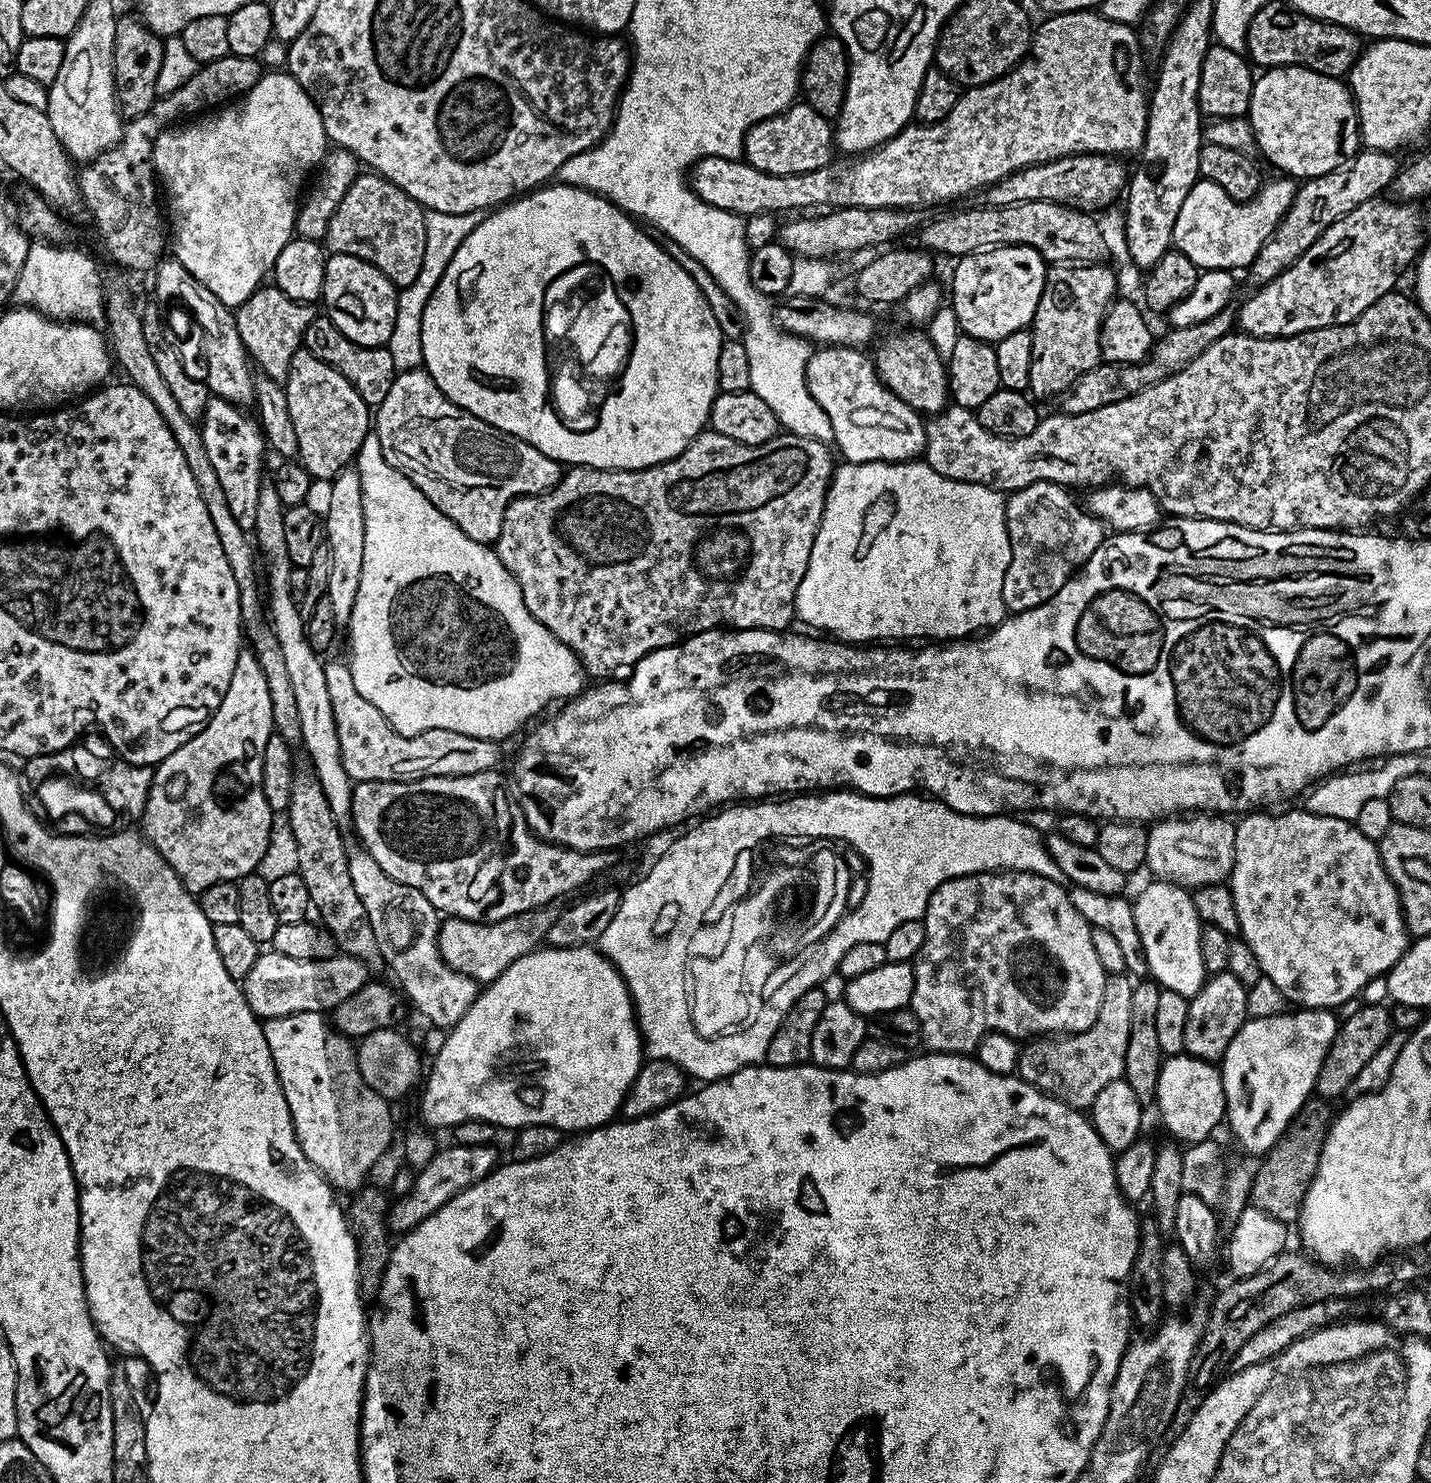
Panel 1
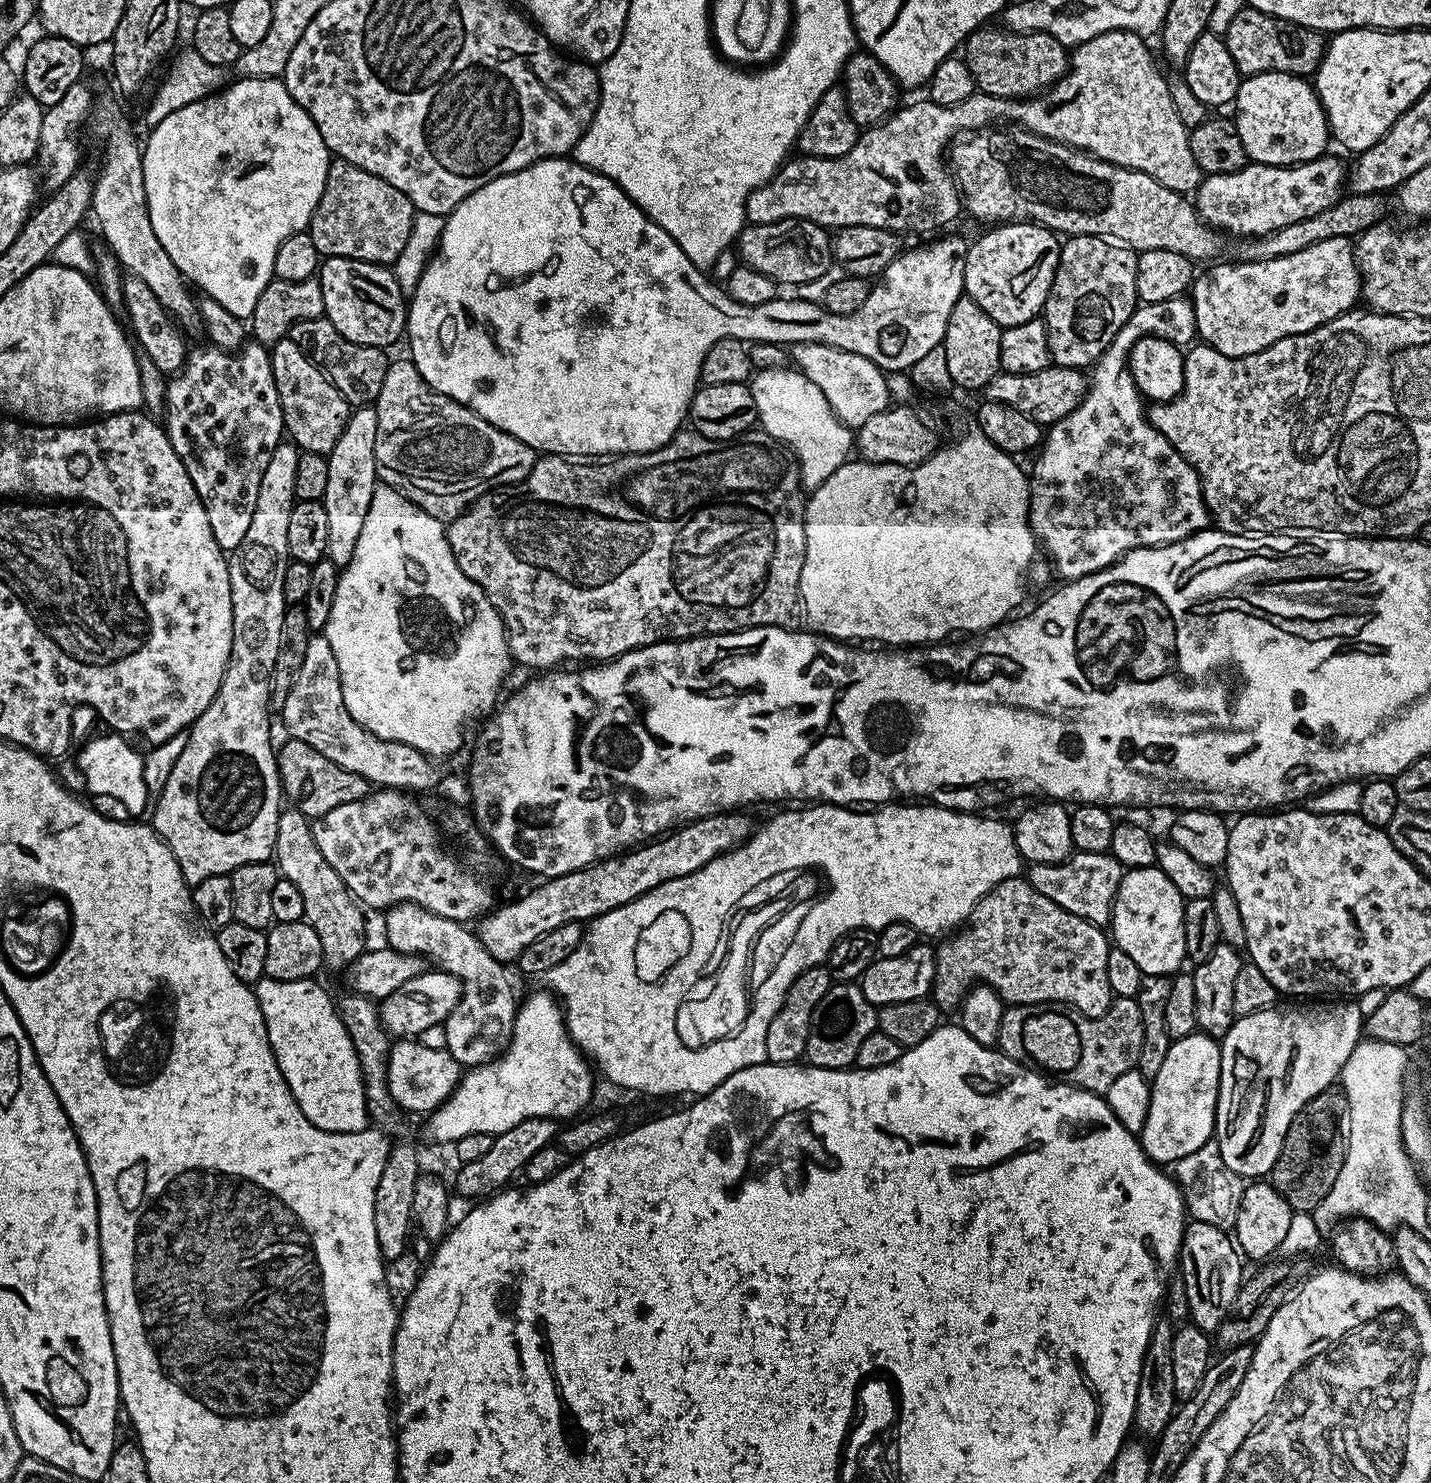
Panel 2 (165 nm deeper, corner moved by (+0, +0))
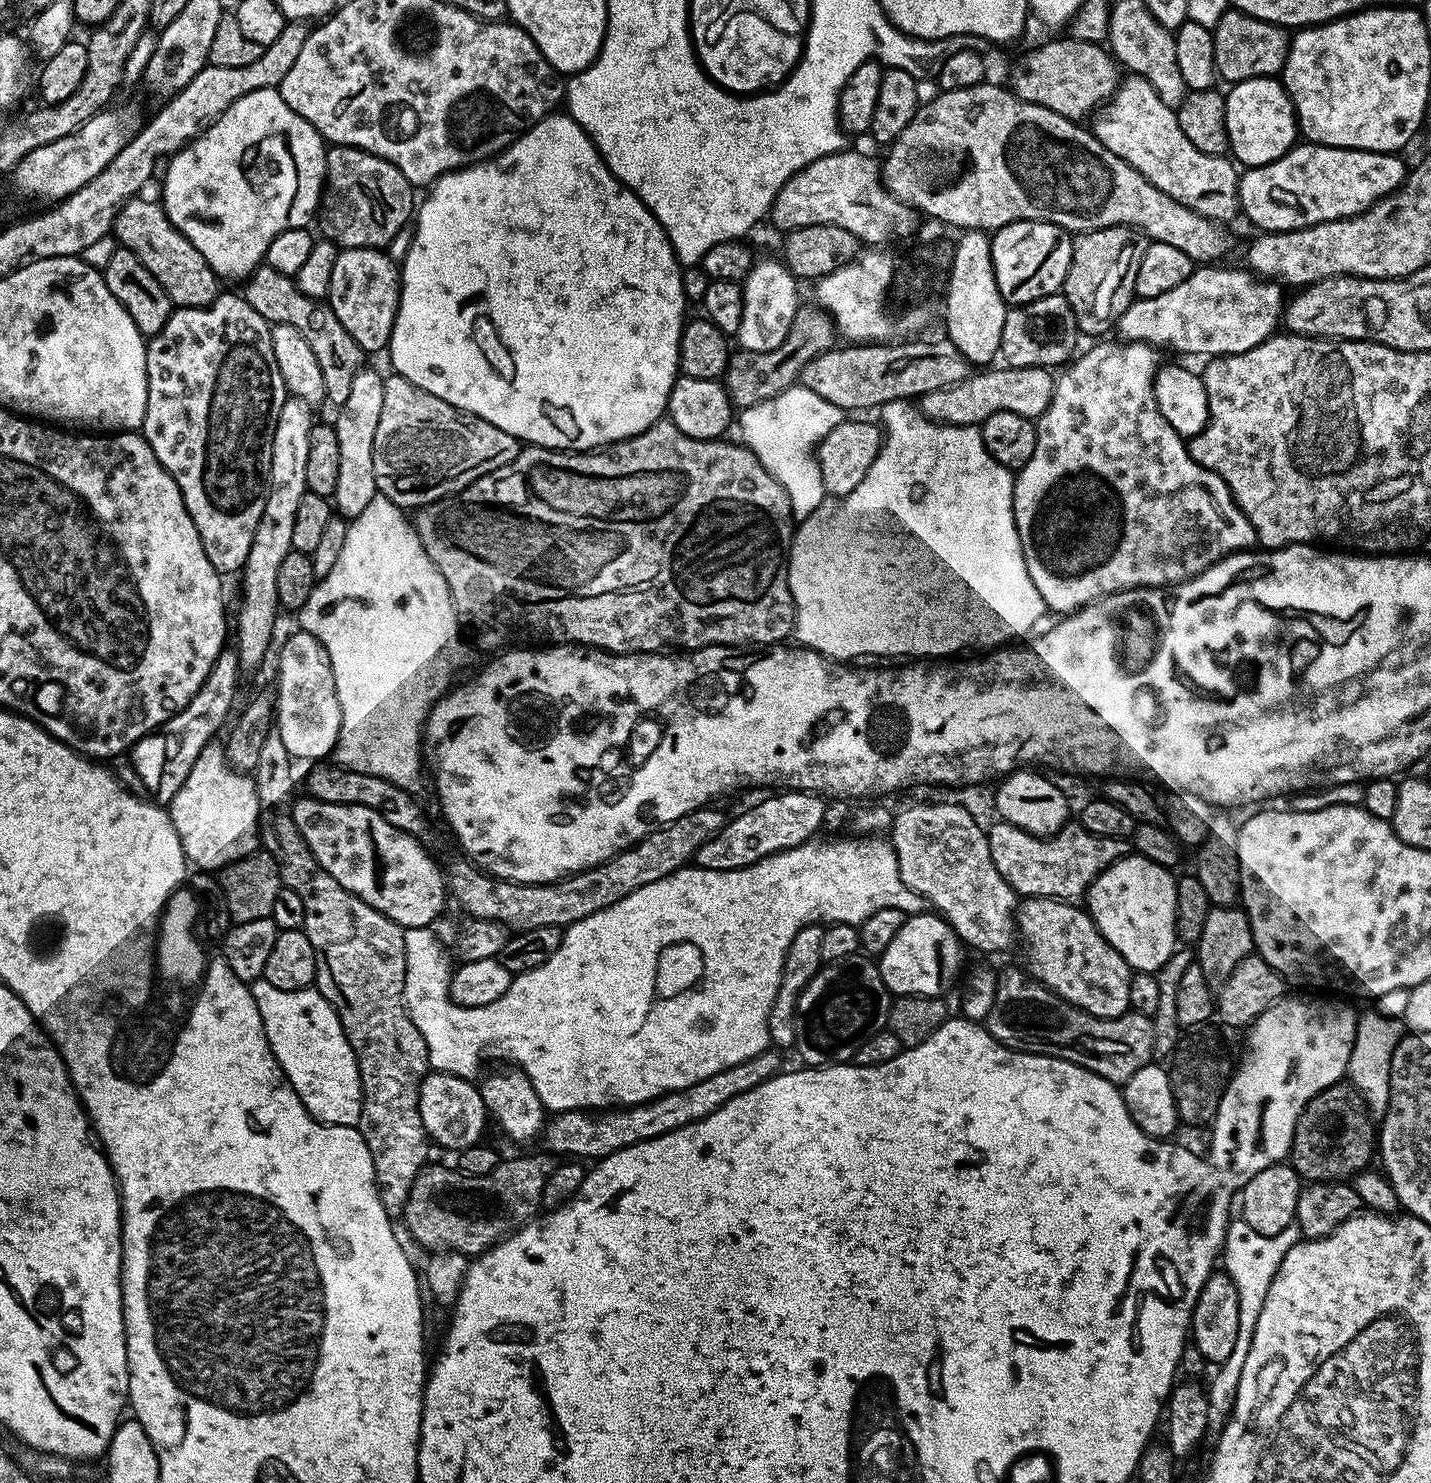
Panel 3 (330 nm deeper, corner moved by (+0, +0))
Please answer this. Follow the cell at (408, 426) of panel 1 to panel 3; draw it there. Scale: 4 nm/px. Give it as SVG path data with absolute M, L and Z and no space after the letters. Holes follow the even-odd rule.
M395 374L384 376L382 390L382 414L378 417L378 430L374 430L374 474L376 491L393 500L401 510L419 510L426 504L432 504L443 496L453 496L478 478L491 476L508 467L513 458L520 453L521 441L515 440L506 430L498 430L490 422L434 398L426 390L414 386L406 378Z

